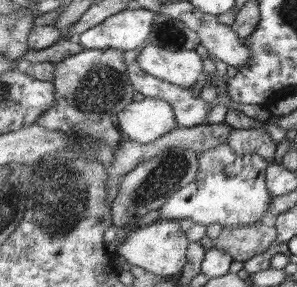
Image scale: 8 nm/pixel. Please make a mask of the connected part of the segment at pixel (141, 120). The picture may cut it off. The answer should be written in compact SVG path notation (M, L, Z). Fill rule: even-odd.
M160 99L133 101L115 117L125 139L148 144L179 127L170 104Z

